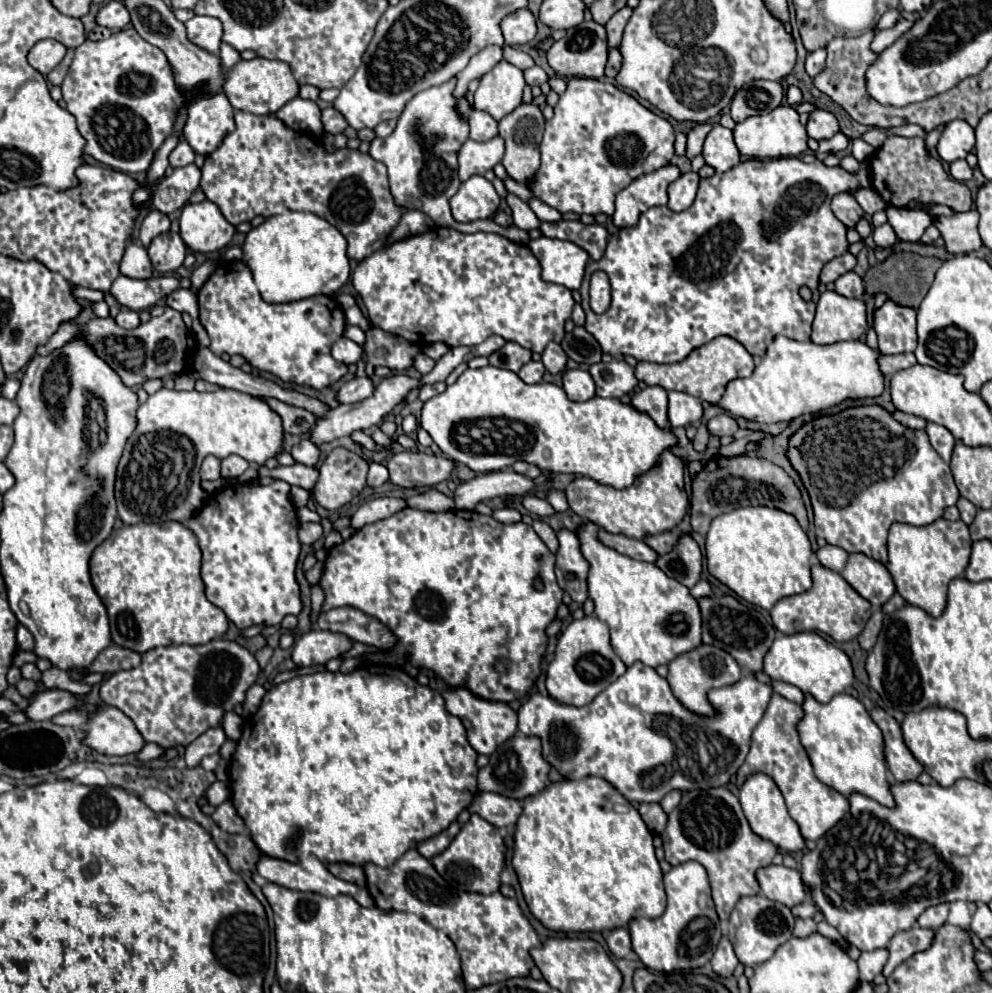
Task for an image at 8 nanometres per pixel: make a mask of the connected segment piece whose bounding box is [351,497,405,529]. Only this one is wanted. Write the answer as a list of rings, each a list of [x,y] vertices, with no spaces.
[[[379,497],[379,499],[367,501],[365,505],[361,505],[353,513],[351,525],[355,529],[361,529],[367,523],[373,523],[373,521],[379,521],[379,519],[385,519],[385,517],[391,517],[393,513],[397,513],[403,507],[405,507],[405,501],[403,499],[393,499],[393,497]]]

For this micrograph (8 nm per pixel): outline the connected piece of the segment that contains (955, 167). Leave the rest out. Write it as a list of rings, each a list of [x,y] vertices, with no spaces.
[[[959,159],[959,161],[953,161],[951,163],[951,177],[955,179],[955,181],[961,181],[961,183],[965,183],[965,181],[969,181],[971,179],[971,167],[967,165],[967,161],[965,159]]]

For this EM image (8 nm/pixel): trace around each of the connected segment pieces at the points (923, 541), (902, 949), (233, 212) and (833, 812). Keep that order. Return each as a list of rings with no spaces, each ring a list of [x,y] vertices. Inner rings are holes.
[[[937,519],[925,527],[913,527],[895,523],[889,529],[889,561],[887,569],[895,581],[897,593],[931,617],[939,617],[945,611],[947,587],[953,579],[963,577],[967,563],[971,559],[971,537],[969,527],[959,521]]]
[[[913,925],[913,927],[907,929],[907,931],[895,933],[893,939],[891,939],[891,943],[889,943],[889,953],[891,953],[891,955],[889,955],[889,961],[887,961],[885,969],[883,969],[883,975],[889,977],[889,975],[893,973],[893,969],[895,969],[901,961],[905,961],[907,957],[911,957],[911,955],[917,953],[917,951],[927,949],[927,947],[931,945],[933,935],[935,935],[935,931],[923,929],[923,927],[919,927],[919,925]]]
[[[235,111],[235,123],[237,129],[225,137],[217,151],[205,157],[205,165],[201,169],[201,191],[211,203],[221,209],[221,213],[231,225],[251,221],[257,215],[269,219],[273,215],[283,213],[285,209],[309,211],[323,217],[343,233],[349,243],[349,259],[361,261],[385,245],[387,237],[397,227],[405,211],[395,203],[395,199],[391,199],[387,167],[383,167],[383,163],[371,159],[369,153],[361,153],[359,149],[343,147],[329,153],[317,137],[291,131],[275,115],[251,115],[247,111]]]
[[[773,693],[771,703],[761,719],[761,723],[755,727],[753,731],[753,741],[751,741],[751,751],[745,759],[745,763],[741,765],[739,773],[737,773],[737,789],[743,787],[743,783],[747,781],[747,777],[755,775],[755,773],[765,773],[769,775],[779,791],[785,797],[789,815],[797,821],[801,835],[805,839],[817,841],[821,839],[839,819],[843,819],[843,815],[847,815],[847,807],[849,807],[849,799],[841,793],[837,793],[835,789],[823,785],[811,767],[811,761],[807,757],[805,747],[799,741],[799,719],[803,719],[803,709],[801,705],[795,705],[791,701],[787,701],[785,697],[781,697],[779,693]]]

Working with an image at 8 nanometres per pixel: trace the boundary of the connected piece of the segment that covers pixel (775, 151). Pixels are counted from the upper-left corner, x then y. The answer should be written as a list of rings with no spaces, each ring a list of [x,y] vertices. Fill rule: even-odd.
[[[779,105],[767,115],[749,117],[743,123],[737,123],[733,129],[735,145],[743,157],[751,159],[777,159],[777,157],[799,157],[807,151],[807,131],[799,121],[799,113],[791,105]]]

